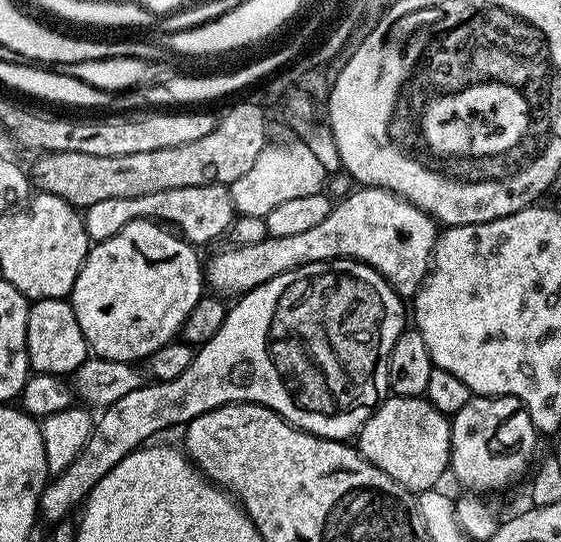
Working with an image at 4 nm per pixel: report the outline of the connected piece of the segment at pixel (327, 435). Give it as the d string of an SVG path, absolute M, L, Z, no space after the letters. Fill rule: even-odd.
M331 259L321 263L307 263L298 269L290 269L286 273L258 285L254 290L247 291L245 295L239 296L233 303L236 304L233 307L231 304L227 308L218 333L214 333L214 337L210 337L210 341L199 344L198 350L192 356L192 364L180 376L174 377L174 381L166 381L165 383L145 382L143 387L134 389L134 393L126 393L126 397L114 401L114 405L103 408L99 412L100 419L98 415L83 449L77 453L74 461L70 461L70 465L65 471L55 472L45 485L44 491L40 495L40 510L38 512L39 518L43 522L44 519L48 522L48 525L65 522L69 518L68 514L72 510L75 512L83 504L89 493L94 489L94 485L98 485L98 481L102 481L102 477L106 477L106 473L110 473L110 469L114 469L114 465L118 465L118 461L122 461L137 447L145 446L149 441L155 440L152 438L159 431L164 431L167 427L174 426L175 423L187 425L194 417L219 407L225 407L228 403L257 403L263 407L268 407L274 413L282 416L288 423L293 423L294 426L299 427L300 430L309 431L311 435L320 435L323 439L348 441L359 436L364 427L364 422L376 412L382 400L389 394L388 362L390 361L390 349L394 349L394 341L398 341L398 337L406 329L404 307L400 304L403 302L395 289L368 263L360 263L356 259Z

